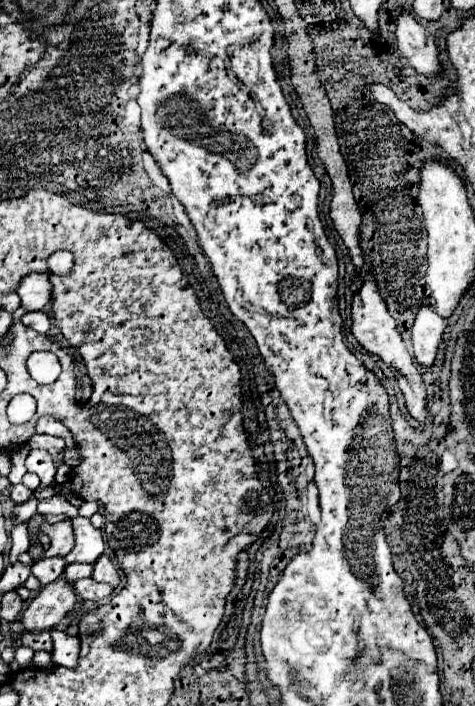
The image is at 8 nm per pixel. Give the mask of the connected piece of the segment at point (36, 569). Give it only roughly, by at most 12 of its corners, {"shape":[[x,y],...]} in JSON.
{"shape":[[62,558],[34,562],[32,576],[40,586],[60,578],[66,562]]}

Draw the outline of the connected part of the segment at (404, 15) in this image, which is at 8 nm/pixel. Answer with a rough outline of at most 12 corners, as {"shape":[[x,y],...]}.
{"shape":[[406,8],[396,16],[400,54],[416,72],[440,72],[434,36]]}

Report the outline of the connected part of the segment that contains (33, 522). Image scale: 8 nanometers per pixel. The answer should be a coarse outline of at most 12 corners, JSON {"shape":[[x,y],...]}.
{"shape":[[34,514],[28,520],[30,544],[38,544],[40,526],[48,518],[44,514]]}

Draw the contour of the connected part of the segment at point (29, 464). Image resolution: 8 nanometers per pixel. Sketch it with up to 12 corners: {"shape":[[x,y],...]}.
{"shape":[[30,450],[28,472],[40,476],[38,500],[50,498],[56,466],[46,450]]}

